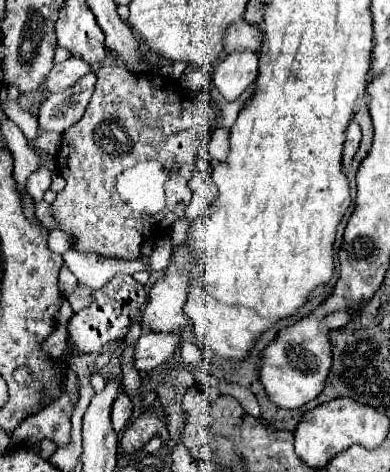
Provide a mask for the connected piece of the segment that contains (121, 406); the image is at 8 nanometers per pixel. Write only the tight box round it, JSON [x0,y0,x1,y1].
[111,392,133,432]

